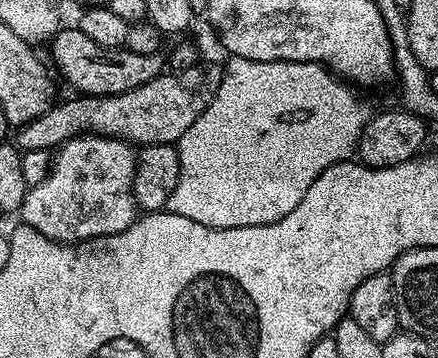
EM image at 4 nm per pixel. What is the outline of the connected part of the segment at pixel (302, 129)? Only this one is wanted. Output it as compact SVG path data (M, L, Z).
M237 58L229 62L212 102L178 139L180 182L176 182L176 190L172 190L165 211L213 228L280 222L284 214L292 214L292 210L300 206L300 198L308 194L308 186L312 186L328 166L347 163L357 153L358 139L368 119L366 104L347 81L321 64Z

